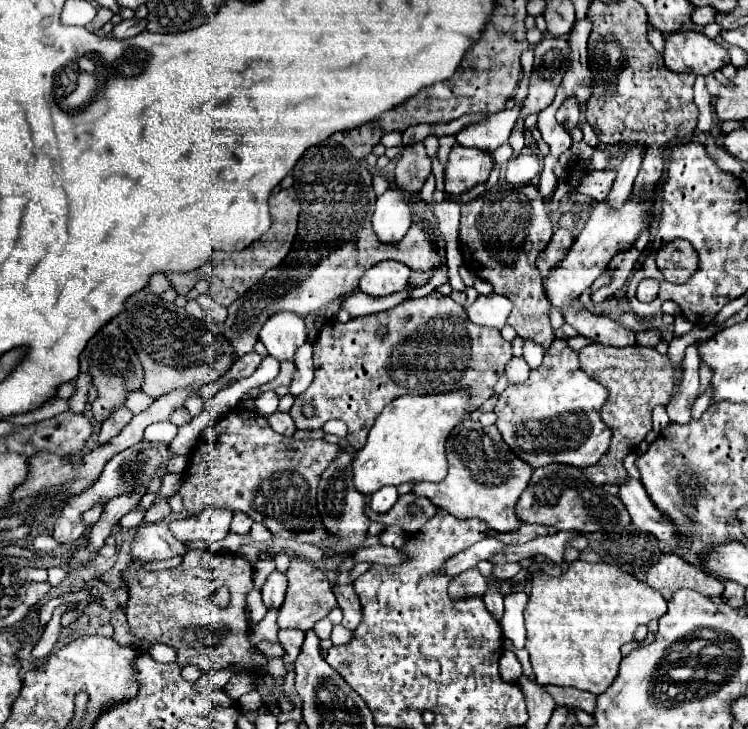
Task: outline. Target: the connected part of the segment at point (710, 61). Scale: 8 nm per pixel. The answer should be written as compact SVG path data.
M680 30L666 36L664 66L678 74L714 74L730 62L728 50L696 30Z

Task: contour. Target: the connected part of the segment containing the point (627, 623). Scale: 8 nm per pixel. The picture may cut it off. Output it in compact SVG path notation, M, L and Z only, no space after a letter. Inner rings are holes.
M576 560L560 576L546 576L540 572L532 578L532 594L524 610L526 620L526 650L530 652L532 670L540 686L572 686L592 694L604 694L606 688L616 680L620 666L620 648L626 642L632 642L632 636L638 626L658 620L666 614L666 600L644 582L638 582L634 576L628 576L620 568L604 562L582 562Z

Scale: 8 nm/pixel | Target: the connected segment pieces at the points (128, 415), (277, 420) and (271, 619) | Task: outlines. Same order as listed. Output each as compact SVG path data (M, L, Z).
M118 408L118 410L102 424L98 442L100 442L100 444L108 444L108 442L132 420L132 416L134 416L134 414L132 414L128 408Z
M274 412L272 416L268 416L268 422L270 422L272 430L276 430L282 436L288 436L290 438L296 432L296 426L294 426L290 414L286 414L286 412Z
M270 610L267 612L264 619L254 628L250 633L250 641L255 646L262 640L268 640L271 642L278 642L277 625L278 610Z

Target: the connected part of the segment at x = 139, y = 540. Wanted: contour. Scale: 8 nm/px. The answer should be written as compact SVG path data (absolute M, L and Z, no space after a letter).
M166 522L144 524L136 530L132 540L132 560L136 562L154 562L168 560L178 554L186 554L186 546L172 536Z

